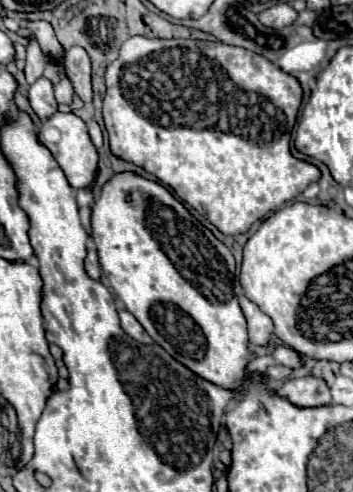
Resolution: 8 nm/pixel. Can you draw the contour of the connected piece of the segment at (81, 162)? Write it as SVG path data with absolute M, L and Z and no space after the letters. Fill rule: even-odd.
M54 112L50 118L42 122L38 136L40 136L40 142L52 152L52 156L64 170L72 188L84 188L92 182L98 166L98 152L88 136L88 128L82 118L78 118L72 112Z

